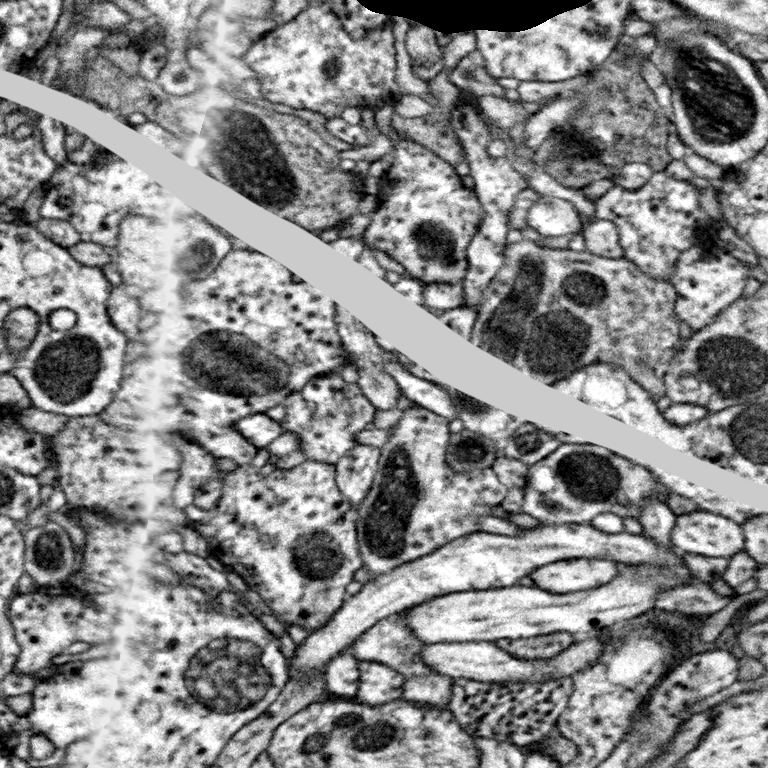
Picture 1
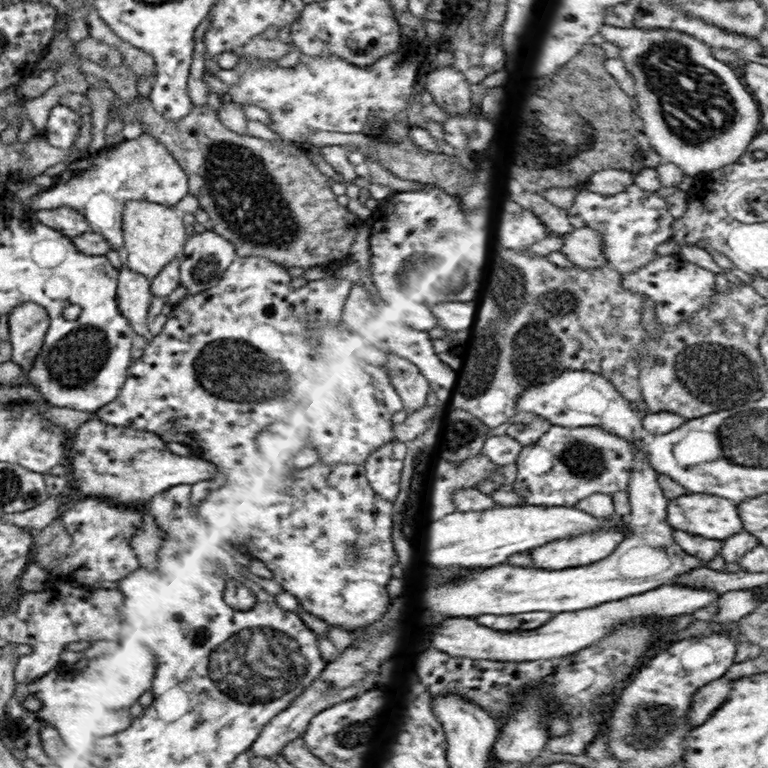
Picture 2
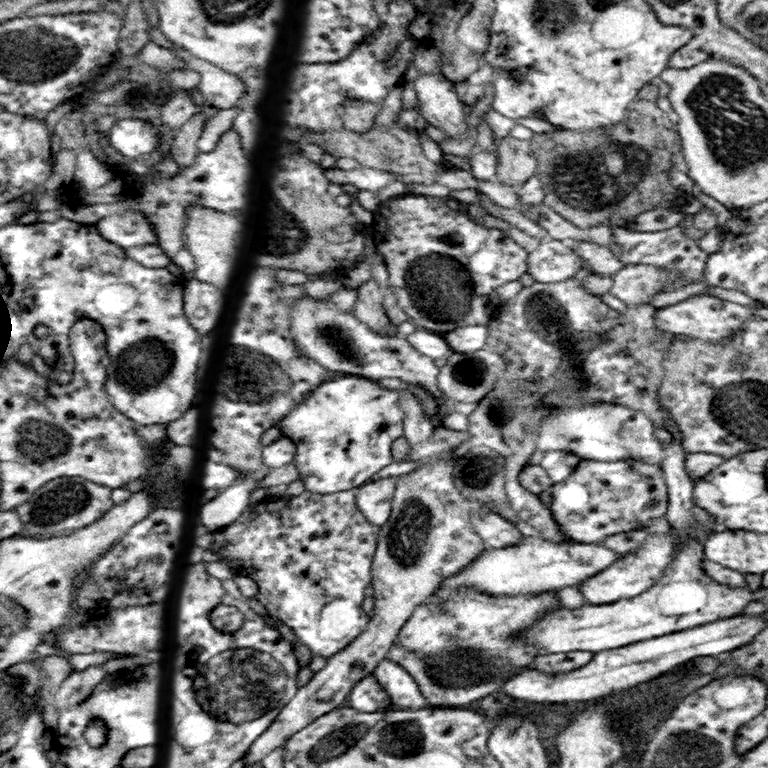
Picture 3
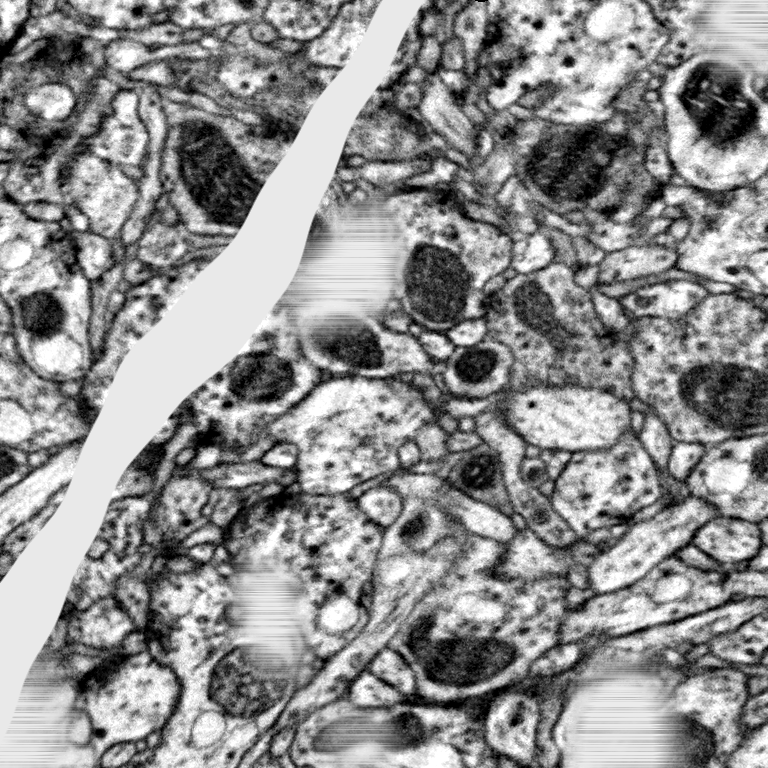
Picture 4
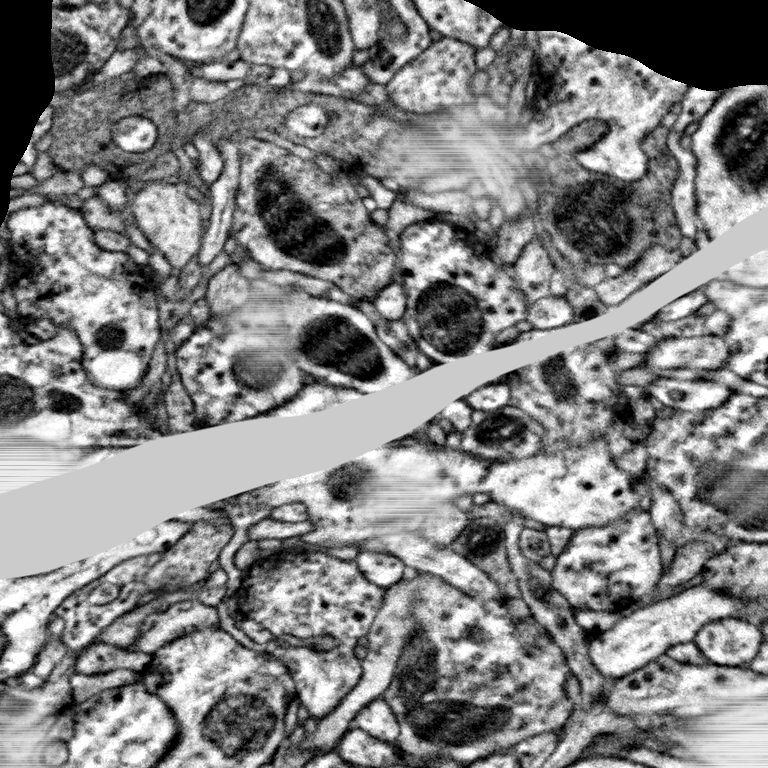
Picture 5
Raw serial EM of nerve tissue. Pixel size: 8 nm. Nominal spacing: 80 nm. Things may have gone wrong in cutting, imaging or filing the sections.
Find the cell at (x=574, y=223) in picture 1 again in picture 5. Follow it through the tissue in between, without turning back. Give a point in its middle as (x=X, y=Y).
(x=551, y=312)

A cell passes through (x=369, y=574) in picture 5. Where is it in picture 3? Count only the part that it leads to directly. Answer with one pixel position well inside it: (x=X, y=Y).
(x=375, y=500)

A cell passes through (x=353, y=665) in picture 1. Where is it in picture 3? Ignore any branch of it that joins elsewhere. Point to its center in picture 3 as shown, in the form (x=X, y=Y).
(x=368, y=696)

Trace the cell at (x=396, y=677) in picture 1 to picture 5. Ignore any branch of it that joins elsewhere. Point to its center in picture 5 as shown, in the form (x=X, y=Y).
(x=377, y=719)

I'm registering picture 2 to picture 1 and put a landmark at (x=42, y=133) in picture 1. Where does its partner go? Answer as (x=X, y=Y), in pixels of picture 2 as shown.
(x=48, y=125)

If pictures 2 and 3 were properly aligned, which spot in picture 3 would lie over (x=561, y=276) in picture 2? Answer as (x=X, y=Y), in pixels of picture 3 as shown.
(x=604, y=312)

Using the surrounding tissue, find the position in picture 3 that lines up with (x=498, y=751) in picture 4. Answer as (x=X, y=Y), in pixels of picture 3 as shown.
(x=498, y=757)

